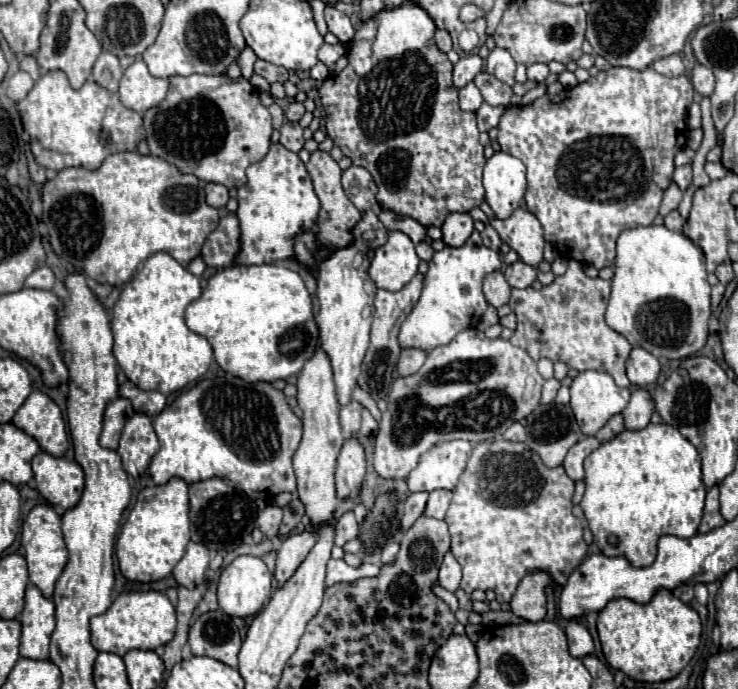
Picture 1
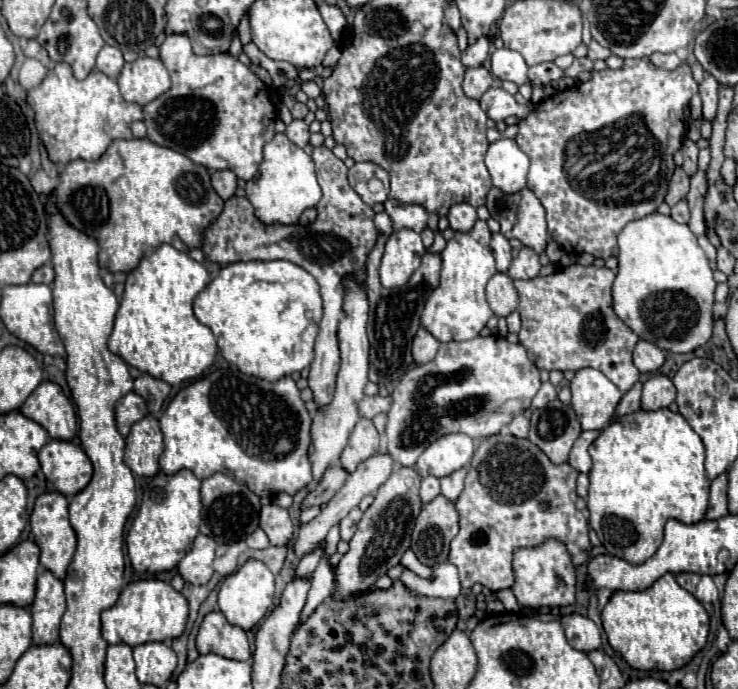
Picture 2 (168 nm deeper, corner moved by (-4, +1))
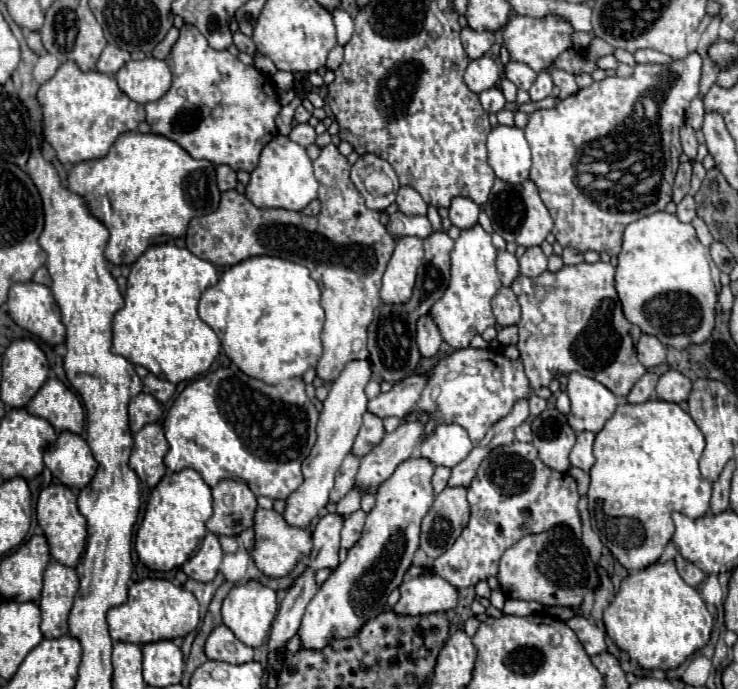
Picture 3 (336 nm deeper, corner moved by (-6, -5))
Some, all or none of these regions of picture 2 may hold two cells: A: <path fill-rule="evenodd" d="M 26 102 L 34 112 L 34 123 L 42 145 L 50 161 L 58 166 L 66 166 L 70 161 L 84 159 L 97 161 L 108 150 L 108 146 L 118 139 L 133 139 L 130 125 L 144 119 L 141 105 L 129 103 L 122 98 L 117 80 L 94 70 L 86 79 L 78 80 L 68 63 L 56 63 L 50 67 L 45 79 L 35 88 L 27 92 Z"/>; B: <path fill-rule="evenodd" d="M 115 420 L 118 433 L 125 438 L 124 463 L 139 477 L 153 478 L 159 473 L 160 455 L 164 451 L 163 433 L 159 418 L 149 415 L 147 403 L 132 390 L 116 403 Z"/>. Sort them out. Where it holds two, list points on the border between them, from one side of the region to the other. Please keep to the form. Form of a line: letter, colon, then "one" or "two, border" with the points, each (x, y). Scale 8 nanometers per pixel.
A: one
B: two, border (148, 415), (146, 414), (140, 418), (124, 437)

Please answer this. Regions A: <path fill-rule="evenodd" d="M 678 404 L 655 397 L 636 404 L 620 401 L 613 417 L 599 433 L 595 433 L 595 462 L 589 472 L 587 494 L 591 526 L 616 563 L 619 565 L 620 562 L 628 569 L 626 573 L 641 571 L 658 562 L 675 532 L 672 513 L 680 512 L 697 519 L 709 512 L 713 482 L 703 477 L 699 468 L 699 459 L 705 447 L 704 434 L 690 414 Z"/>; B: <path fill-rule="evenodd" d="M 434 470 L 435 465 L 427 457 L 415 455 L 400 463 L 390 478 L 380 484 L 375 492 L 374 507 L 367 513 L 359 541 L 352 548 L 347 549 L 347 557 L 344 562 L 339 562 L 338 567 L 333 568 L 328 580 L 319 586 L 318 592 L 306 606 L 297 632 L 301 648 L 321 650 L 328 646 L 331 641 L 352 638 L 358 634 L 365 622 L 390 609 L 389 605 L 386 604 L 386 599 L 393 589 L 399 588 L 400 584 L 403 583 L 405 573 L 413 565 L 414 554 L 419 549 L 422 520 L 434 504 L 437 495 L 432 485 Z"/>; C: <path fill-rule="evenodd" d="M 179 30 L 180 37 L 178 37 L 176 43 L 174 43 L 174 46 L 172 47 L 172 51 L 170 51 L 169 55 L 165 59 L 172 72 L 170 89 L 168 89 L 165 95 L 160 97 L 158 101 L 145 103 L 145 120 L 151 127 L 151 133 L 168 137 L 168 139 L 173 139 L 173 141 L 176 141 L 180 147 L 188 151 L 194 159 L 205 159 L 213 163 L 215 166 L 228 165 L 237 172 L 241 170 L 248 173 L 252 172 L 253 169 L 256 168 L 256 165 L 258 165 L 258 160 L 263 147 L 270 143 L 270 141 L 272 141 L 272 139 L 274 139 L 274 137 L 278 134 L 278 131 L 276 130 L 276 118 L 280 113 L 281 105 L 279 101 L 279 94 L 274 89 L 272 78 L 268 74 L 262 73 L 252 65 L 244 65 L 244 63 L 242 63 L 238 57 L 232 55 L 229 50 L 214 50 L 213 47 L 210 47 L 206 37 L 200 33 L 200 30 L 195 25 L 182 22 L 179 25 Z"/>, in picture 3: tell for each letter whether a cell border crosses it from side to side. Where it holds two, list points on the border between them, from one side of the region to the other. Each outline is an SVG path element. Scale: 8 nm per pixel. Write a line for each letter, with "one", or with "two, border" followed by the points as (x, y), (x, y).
A: one
B: one
C: one

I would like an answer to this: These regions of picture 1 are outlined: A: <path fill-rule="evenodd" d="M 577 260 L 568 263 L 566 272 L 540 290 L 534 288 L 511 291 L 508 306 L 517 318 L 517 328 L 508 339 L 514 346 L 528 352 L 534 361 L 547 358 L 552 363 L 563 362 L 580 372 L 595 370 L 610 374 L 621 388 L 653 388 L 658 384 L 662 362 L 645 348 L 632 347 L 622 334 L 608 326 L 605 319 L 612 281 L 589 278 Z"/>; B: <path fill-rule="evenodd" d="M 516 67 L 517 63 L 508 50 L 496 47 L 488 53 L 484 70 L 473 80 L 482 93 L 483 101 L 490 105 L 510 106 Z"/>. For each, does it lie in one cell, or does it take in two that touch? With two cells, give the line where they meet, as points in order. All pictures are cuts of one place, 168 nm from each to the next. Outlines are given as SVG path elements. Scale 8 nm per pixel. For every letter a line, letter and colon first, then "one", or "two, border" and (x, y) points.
A: two, border (632, 347), (624, 365), (625, 373), (632, 387)
B: two, border (484, 69), (497, 78), (511, 86)

